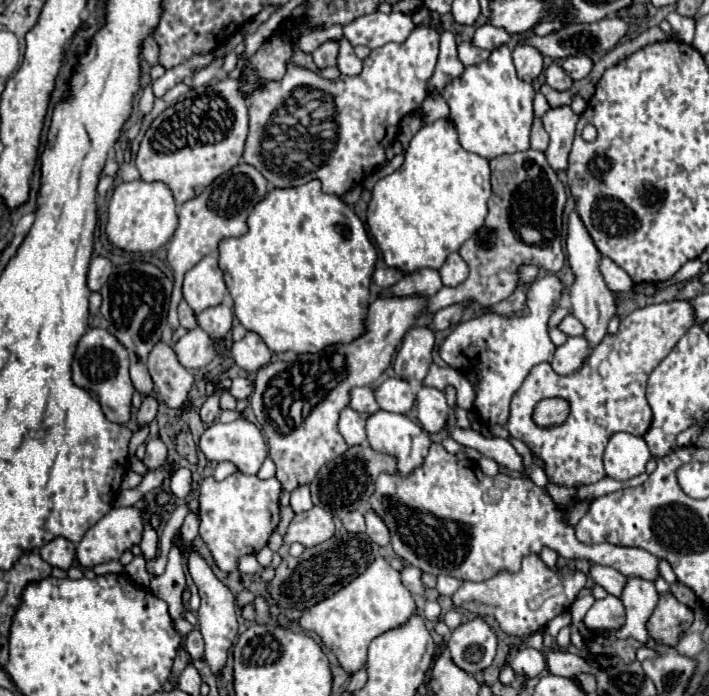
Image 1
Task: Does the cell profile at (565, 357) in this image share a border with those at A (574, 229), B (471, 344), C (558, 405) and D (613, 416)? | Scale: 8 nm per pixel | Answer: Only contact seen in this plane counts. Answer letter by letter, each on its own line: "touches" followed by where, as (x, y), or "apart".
A: touches (587, 341)
B: touches (553, 354)
C: apart
D: touches (574, 371)

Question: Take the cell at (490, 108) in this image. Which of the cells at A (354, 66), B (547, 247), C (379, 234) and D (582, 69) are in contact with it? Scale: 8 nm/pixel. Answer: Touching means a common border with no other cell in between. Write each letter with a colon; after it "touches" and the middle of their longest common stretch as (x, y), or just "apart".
A: apart
B: touches (509, 153)
C: touches (461, 145)
D: apart

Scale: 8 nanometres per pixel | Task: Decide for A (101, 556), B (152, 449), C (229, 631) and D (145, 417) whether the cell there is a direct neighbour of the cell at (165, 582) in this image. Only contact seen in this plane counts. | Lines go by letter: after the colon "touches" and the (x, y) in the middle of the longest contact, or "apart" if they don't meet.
A: apart
B: apart
C: touches (185, 565)
D: apart

